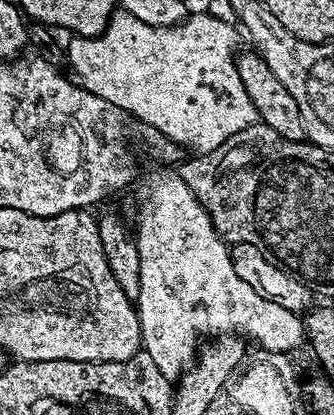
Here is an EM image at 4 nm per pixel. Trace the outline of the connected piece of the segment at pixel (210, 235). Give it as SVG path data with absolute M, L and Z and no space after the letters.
M170 166L154 167L158 168L152 169L142 180L142 206L138 230L136 228L140 256L140 292L136 307L142 331L142 348L150 355L152 362L156 362L160 374L172 382L177 381L193 365L201 336L217 338L233 334L247 341L255 340L263 352L293 353L298 350L294 348L300 347L306 340L303 317L256 294L248 282L240 279L236 266L232 266L231 249L214 229L212 218L204 206L200 206L196 194L188 190L181 171Z

